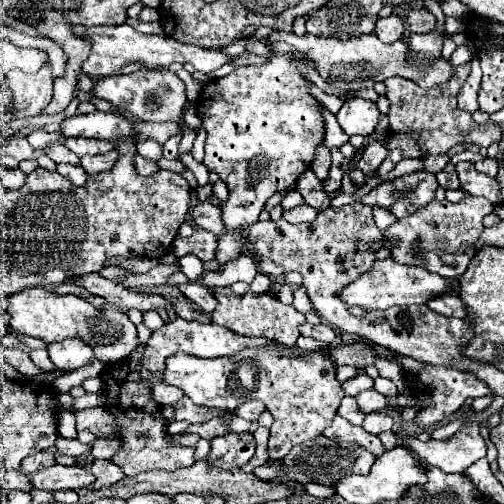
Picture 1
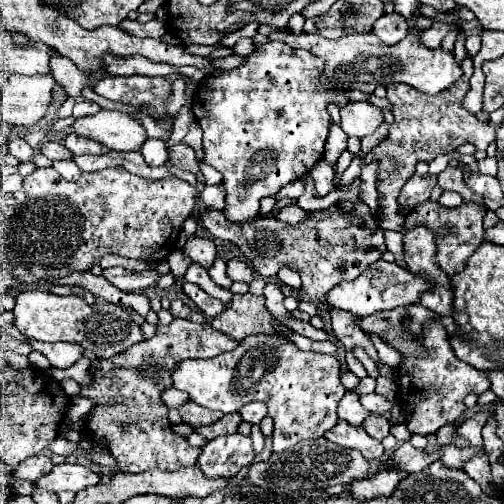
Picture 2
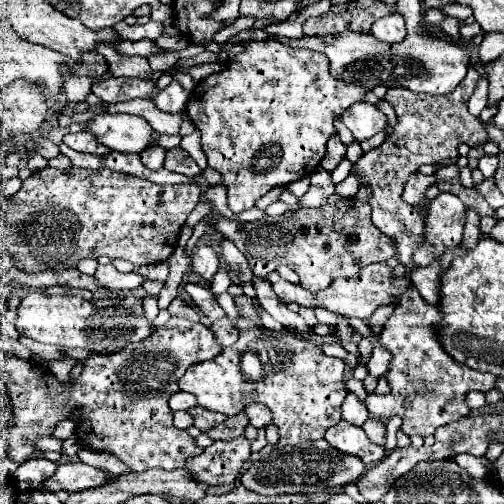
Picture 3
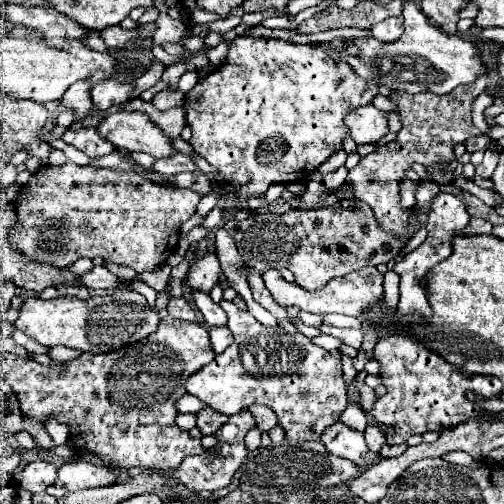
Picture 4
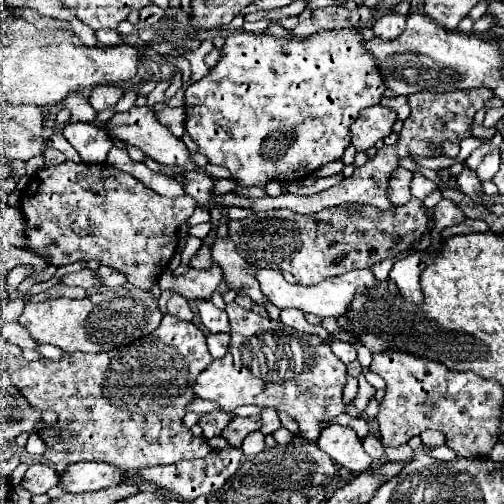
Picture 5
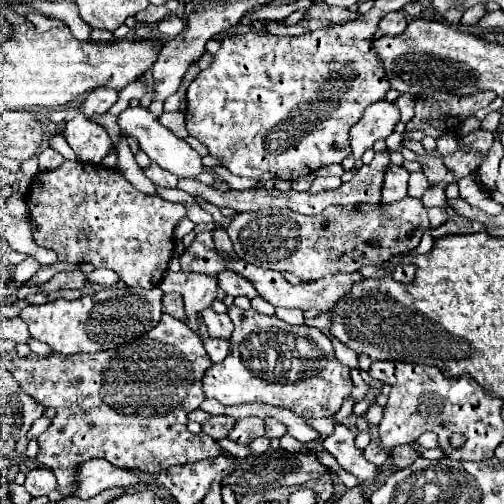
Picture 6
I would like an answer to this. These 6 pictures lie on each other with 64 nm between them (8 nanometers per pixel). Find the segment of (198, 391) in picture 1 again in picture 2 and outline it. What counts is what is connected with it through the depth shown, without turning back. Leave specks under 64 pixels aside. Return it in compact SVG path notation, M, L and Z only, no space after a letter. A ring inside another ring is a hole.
M276 334L256 336L256 352L246 352L238 346L212 360L184 360L172 372L172 380L174 388L186 390L196 404L224 414L238 412L248 402L264 402L274 420L271 436L274 452L284 452L302 440L318 440L334 428L338 422L338 402L346 392L340 382L338 358L320 352L302 352L296 344ZM246 354L252 354L252 370L242 370L240 366Z

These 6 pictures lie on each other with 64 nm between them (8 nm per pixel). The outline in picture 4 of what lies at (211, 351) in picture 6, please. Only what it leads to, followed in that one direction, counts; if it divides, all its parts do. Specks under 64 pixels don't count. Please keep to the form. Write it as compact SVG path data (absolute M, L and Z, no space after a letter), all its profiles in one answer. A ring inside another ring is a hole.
M226 326L224 328L212 328L210 330L210 344L212 344L212 350L216 354L222 354L232 344L232 332Z

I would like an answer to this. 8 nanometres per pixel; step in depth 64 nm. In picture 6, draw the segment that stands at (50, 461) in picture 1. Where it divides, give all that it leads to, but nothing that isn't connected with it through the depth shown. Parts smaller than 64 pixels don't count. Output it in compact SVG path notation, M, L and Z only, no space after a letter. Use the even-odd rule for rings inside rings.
M34 468L26 474L26 482L24 488L32 494L32 496L46 496L52 490L56 490L56 478L52 476L52 472L44 470L44 468Z

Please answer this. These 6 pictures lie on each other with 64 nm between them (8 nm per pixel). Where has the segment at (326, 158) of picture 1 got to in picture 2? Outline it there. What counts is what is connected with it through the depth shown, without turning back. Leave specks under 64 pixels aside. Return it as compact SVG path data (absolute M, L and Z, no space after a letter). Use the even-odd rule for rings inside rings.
M320 160L316 164L316 168L312 168L310 176L314 180L314 196L316 198L322 198L332 190L332 186L334 186L334 170L324 160Z

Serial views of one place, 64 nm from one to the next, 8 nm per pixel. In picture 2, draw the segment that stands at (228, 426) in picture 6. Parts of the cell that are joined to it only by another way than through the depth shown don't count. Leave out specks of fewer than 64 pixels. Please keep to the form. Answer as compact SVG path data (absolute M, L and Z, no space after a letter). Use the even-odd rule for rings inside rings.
M196 402L184 404L184 406L180 408L180 414L182 414L182 418L186 420L186 424L190 424L190 426L194 426L194 428L214 424L214 422L218 422L218 418L224 416L222 412L208 410L208 408L204 408L204 406L198 406Z

